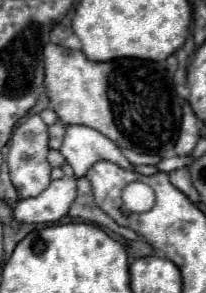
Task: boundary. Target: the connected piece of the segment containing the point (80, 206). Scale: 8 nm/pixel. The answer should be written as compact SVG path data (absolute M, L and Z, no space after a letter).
M81 177L77 181L77 199L73 201L71 209L69 209L69 217L79 217L83 221L89 221L89 223L95 223L95 225L101 225L101 227L107 227L119 235L123 235L125 239L139 239L139 235L131 229L125 229L125 227L119 227L111 217L107 217L99 207L95 207L93 203L93 195L91 195L91 183Z

